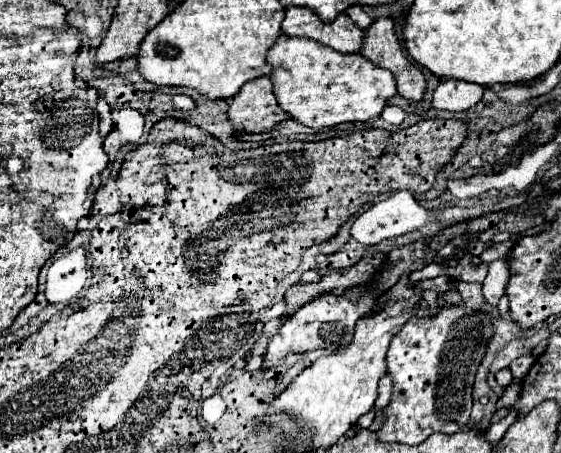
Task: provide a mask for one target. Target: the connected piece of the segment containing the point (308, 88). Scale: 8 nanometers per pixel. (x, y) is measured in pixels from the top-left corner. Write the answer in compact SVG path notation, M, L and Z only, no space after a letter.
M280 35L266 53L272 67L270 79L278 105L298 123L316 131L346 121L368 121L378 117L386 101L396 93L394 75L370 63L360 53L338 53L308 37Z

